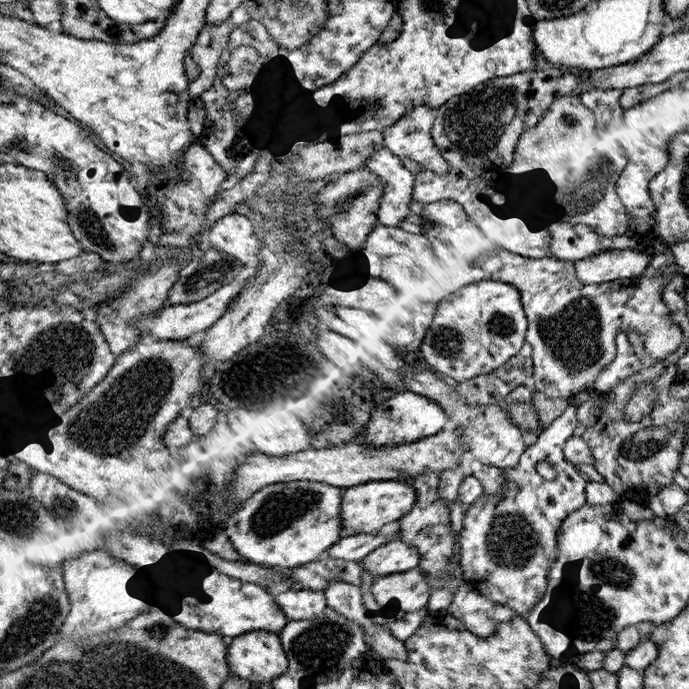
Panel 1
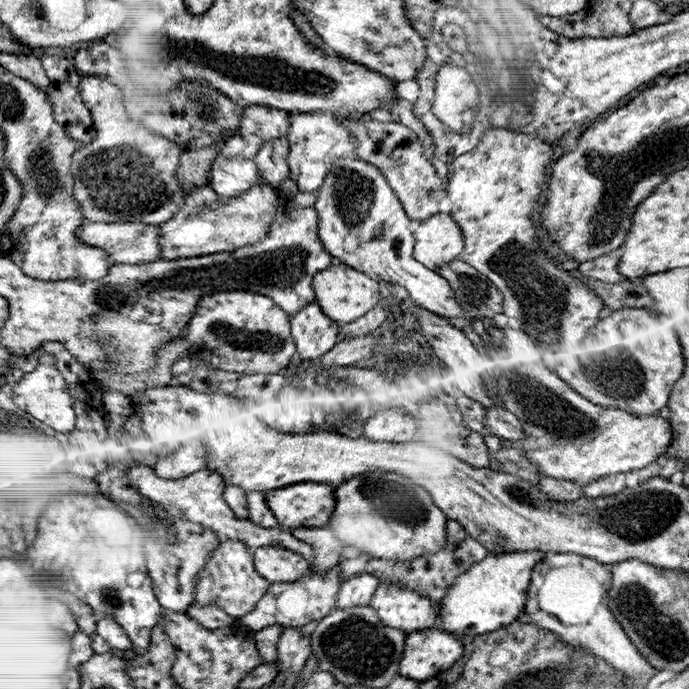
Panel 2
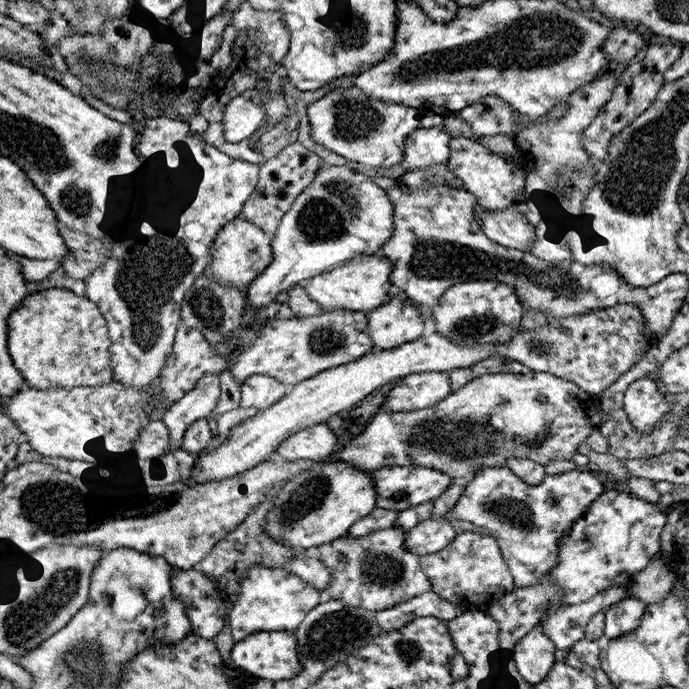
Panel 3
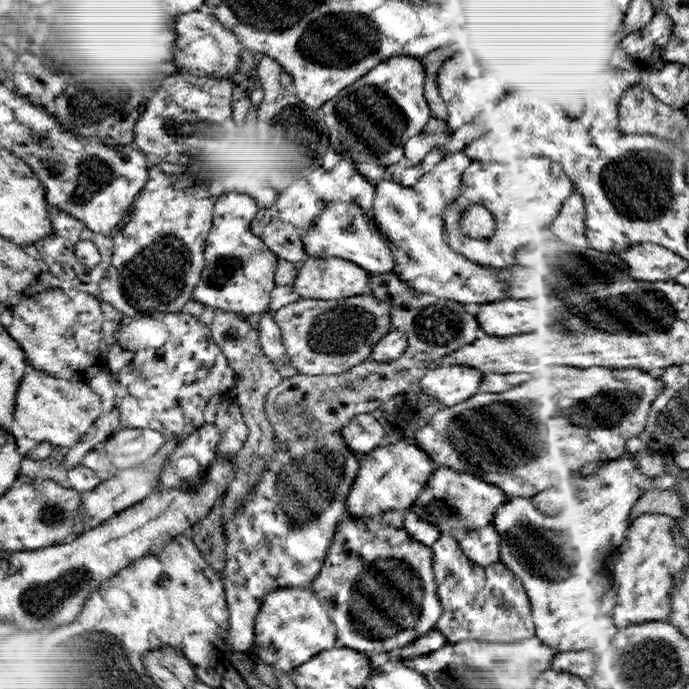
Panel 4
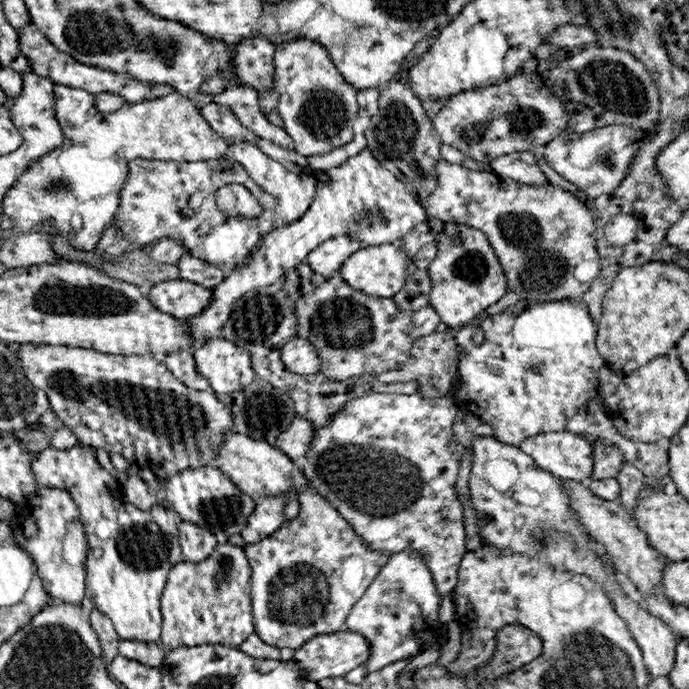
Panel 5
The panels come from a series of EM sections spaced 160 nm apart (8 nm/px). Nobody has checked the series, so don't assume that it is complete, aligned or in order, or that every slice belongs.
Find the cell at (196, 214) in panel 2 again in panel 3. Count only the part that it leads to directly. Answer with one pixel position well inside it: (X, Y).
(513, 229)

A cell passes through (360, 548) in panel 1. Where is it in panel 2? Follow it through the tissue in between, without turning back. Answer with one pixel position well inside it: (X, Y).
(196, 499)

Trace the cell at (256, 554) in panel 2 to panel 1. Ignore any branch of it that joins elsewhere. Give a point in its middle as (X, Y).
(396, 557)

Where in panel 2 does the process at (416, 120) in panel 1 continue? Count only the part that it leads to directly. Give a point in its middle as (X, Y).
(235, 168)

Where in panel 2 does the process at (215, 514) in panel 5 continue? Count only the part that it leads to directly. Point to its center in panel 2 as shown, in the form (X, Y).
(302, 506)

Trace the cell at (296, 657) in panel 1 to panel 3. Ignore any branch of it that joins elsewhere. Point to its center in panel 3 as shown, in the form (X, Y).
(331, 633)

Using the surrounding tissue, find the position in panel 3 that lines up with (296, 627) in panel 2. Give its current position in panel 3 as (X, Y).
(391, 609)

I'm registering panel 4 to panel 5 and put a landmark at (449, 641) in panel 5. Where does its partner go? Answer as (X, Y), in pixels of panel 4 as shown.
(238, 673)

